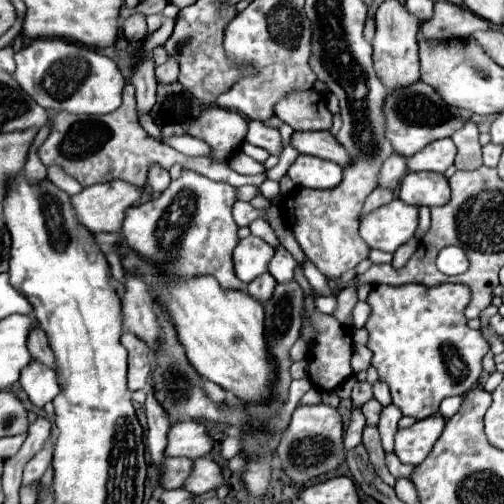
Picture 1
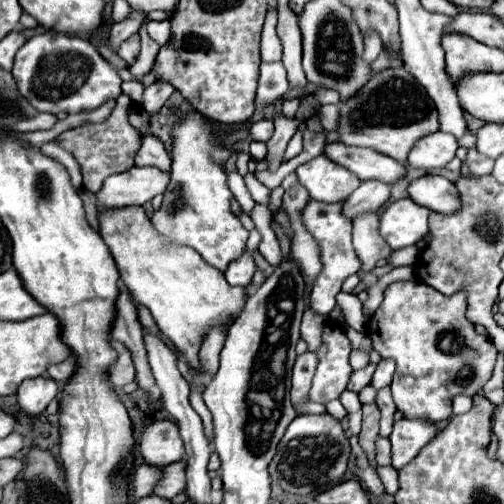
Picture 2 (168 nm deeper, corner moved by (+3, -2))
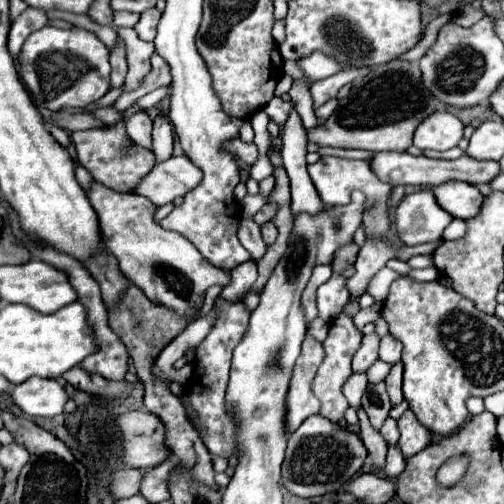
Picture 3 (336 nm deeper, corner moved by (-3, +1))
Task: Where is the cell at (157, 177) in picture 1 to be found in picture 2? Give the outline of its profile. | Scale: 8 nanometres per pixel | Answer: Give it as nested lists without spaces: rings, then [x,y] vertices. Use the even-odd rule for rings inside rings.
[[[143,136],[143,144],[141,150],[135,156],[135,164],[137,166],[153,166],[153,168],[161,168],[163,172],[171,170],[171,158],[165,152],[163,144],[155,138],[155,136]]]

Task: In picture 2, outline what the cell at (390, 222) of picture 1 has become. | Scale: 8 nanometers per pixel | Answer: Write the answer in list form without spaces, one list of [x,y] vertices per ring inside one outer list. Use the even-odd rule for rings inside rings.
[[[403,198],[391,202],[383,210],[379,218],[379,232],[389,248],[399,250],[403,246],[417,244],[429,232],[427,216],[429,208],[415,204],[411,198]]]

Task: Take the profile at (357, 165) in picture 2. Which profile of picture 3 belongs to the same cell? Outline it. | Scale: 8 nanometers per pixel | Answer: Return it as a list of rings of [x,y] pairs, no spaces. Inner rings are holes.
[[[383,151],[377,153],[371,159],[371,169],[377,173],[377,177],[391,185],[427,185],[427,187],[439,187],[447,181],[465,181],[471,185],[479,183],[491,183],[499,173],[499,163],[495,161],[475,161],[467,155],[455,159],[455,161],[443,161],[443,159],[429,159],[429,157],[415,157],[409,153],[395,153],[395,151]]]

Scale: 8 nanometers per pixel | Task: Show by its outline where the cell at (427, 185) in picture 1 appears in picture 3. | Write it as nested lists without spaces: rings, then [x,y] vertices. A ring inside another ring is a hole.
[[[459,181],[443,183],[435,187],[433,193],[439,199],[439,205],[443,205],[443,209],[447,209],[447,213],[451,213],[457,219],[475,217],[485,199],[475,185],[459,183]]]

